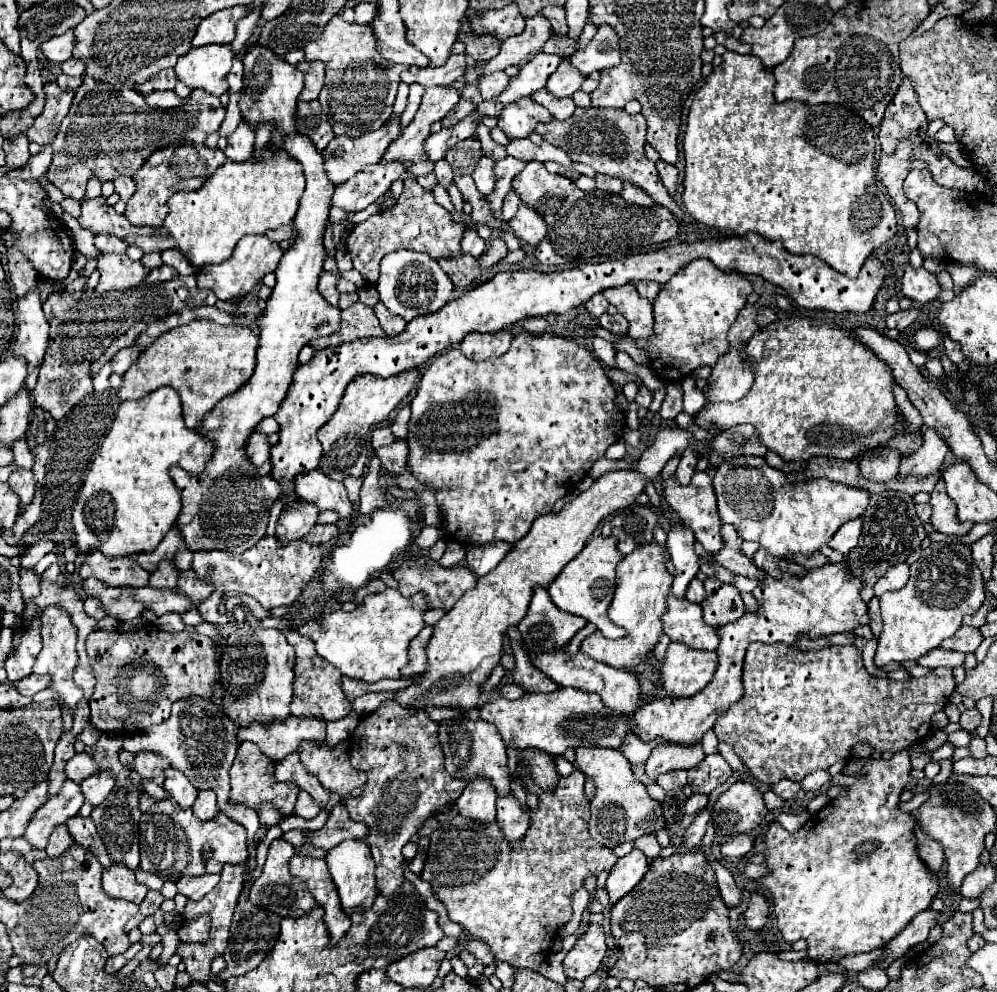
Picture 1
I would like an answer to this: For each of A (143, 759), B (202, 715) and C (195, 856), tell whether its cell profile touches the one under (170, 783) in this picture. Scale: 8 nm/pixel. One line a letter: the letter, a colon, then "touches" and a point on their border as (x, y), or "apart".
A: touches (164, 775)
B: touches (185, 777)
C: touches (177, 803)

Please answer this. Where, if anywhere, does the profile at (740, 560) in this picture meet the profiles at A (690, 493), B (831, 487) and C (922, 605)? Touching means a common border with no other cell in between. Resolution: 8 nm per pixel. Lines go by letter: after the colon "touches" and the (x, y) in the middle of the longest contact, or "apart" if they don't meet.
A: touches (722, 538)
B: touches (735, 529)
C: apart

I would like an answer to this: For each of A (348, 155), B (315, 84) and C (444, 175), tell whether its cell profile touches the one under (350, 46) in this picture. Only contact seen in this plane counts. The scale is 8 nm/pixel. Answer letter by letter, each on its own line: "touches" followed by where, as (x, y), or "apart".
A: touches (364, 133)
B: touches (324, 72)
C: apart

